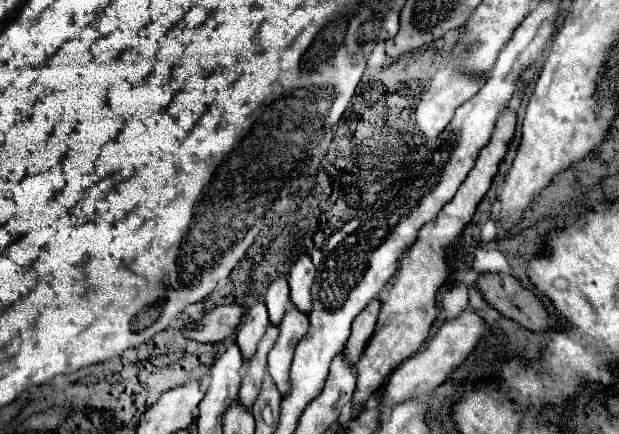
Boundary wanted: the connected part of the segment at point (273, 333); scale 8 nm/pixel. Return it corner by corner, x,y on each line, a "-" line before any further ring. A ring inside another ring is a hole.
270,324
266,334
262,336
262,340
258,344
256,354
250,360
246,360
246,364
242,368
242,388
240,388
238,400
248,408
254,404
254,400
260,392
260,384
262,384
262,378
266,372
266,356
270,352
276,336
278,336
278,326

